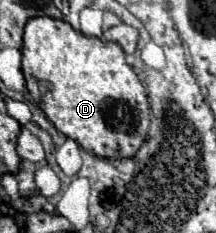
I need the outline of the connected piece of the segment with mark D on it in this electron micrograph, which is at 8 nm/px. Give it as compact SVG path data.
M34 18L24 28L22 72L26 88L46 118L100 158L134 158L148 138L150 104L146 88L114 42L82 36L64 20Z

